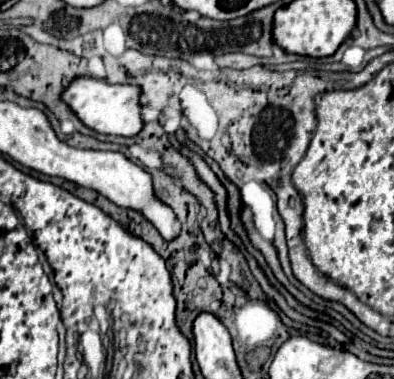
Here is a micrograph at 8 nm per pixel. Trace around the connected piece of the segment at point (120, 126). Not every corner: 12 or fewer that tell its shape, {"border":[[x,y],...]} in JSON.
{"border":[[75,77],[61,99],[89,129],[133,137],[139,87]]}

